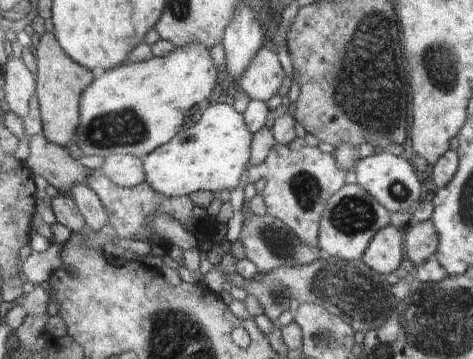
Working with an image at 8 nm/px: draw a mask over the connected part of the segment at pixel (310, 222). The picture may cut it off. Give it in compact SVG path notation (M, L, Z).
M296 136L290 145L275 144L264 162L250 166L248 177L249 183L254 183L258 177L266 179L266 186L259 194L266 203L267 213L283 221L310 249L317 249L324 207L330 197L344 187L346 177L346 171L336 167L334 154L324 153L318 147L307 144L304 138Z

